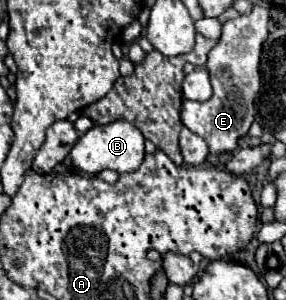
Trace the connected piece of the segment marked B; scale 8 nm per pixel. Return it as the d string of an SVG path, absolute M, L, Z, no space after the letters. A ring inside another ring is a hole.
M115 120L111 124L105 124L105 126L93 126L89 128L85 134L79 136L79 140L75 142L75 146L71 148L71 162L75 168L79 168L81 172L87 172L87 174L97 174L105 168L111 168L119 174L123 172L133 172L141 166L143 158L145 158L145 152L143 152L143 134L129 122L125 120Z

